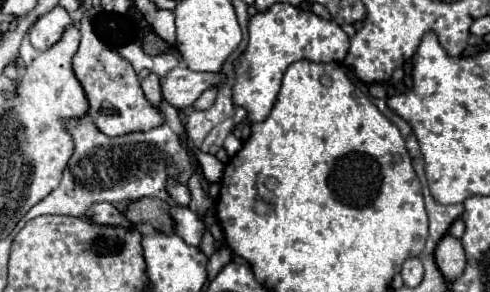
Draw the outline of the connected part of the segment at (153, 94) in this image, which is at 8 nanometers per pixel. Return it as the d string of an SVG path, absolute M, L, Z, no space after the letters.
M148 74L146 78L142 78L142 90L154 106L160 106L160 102L162 102L162 98L160 98L160 78L156 74Z

